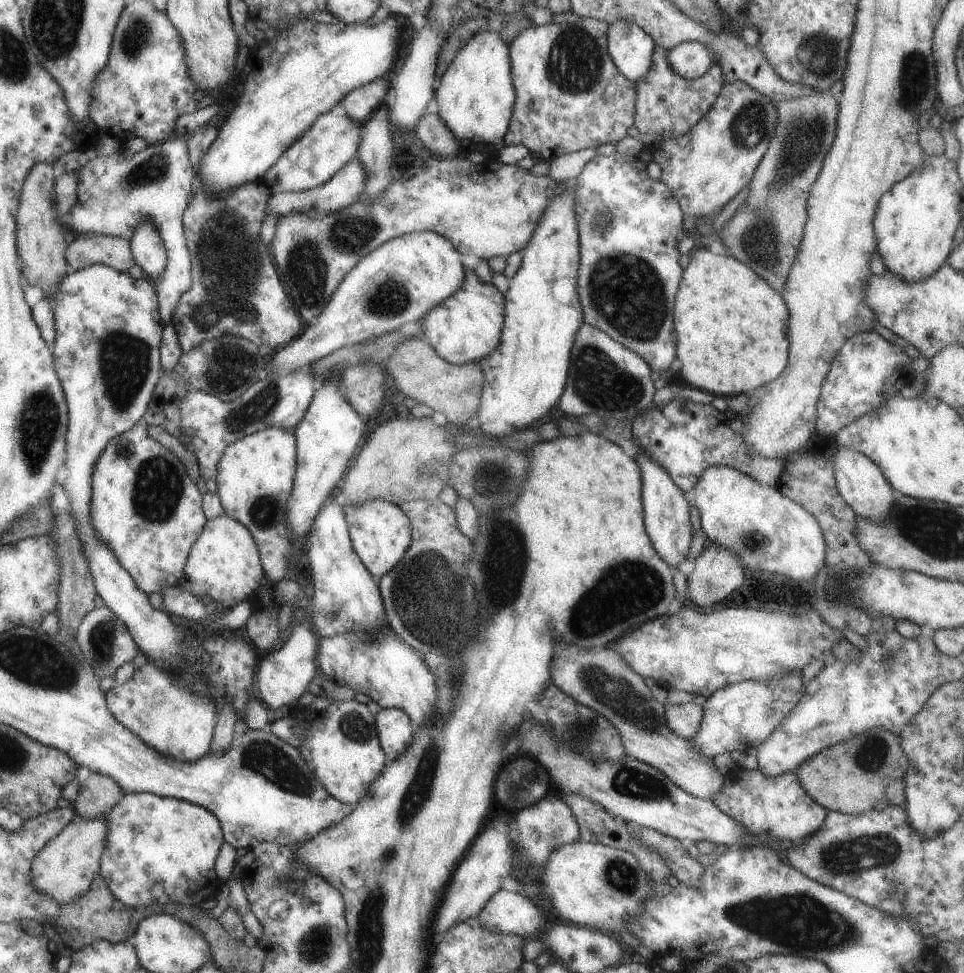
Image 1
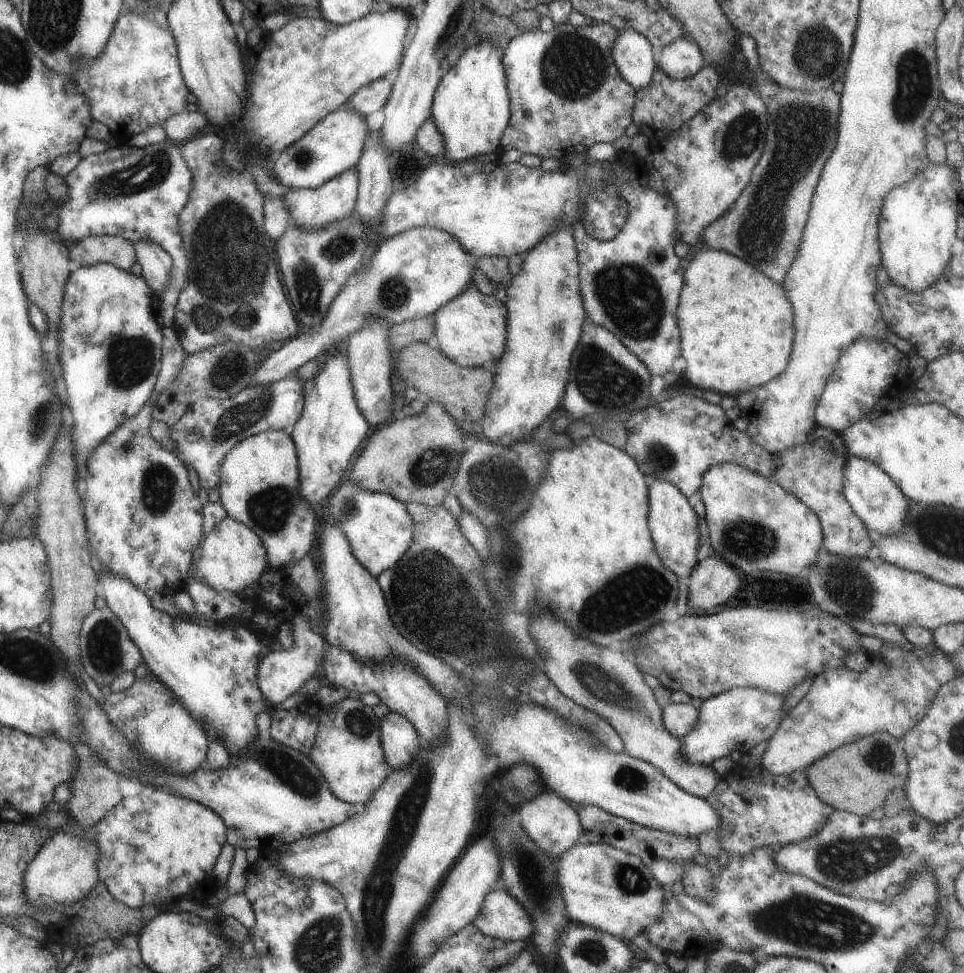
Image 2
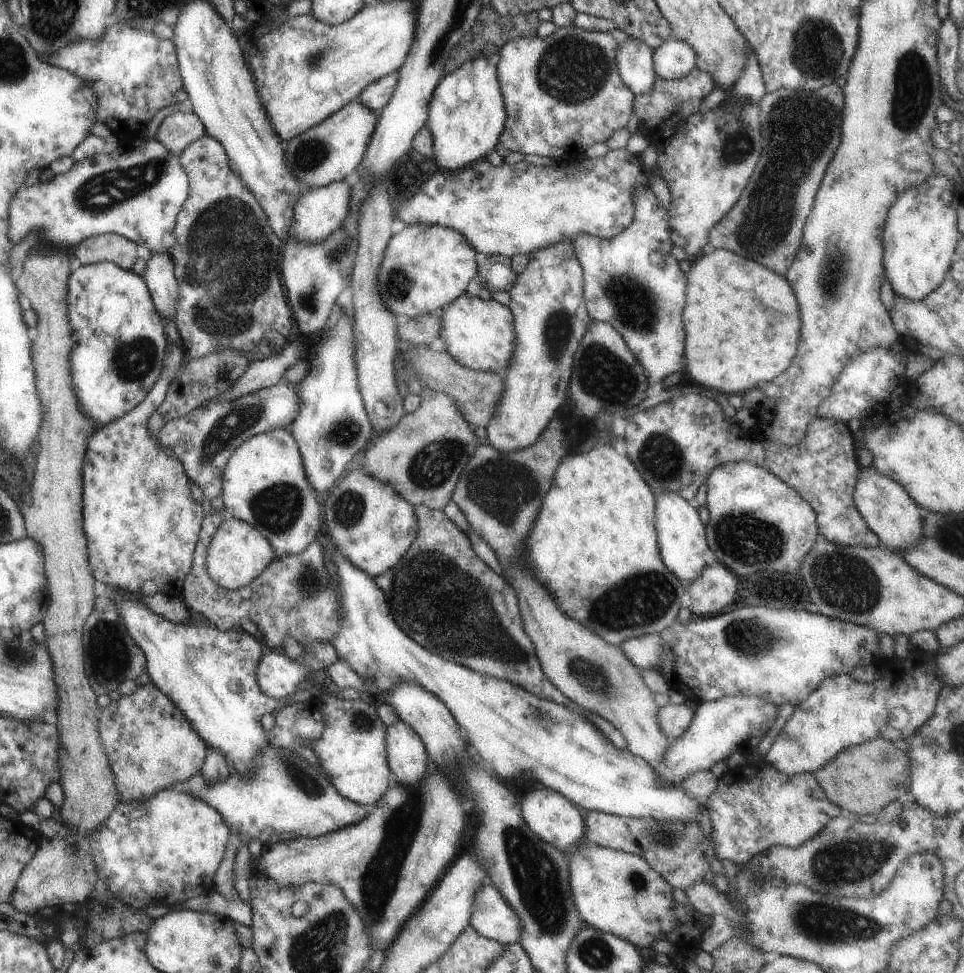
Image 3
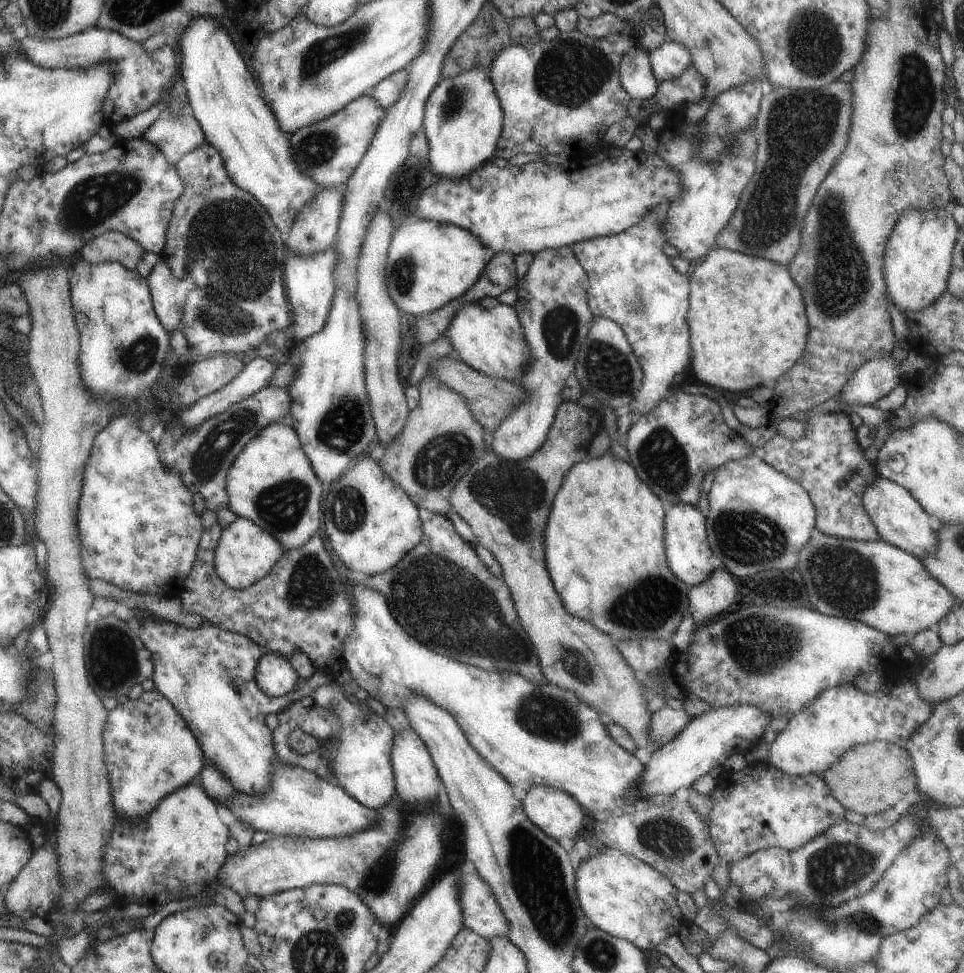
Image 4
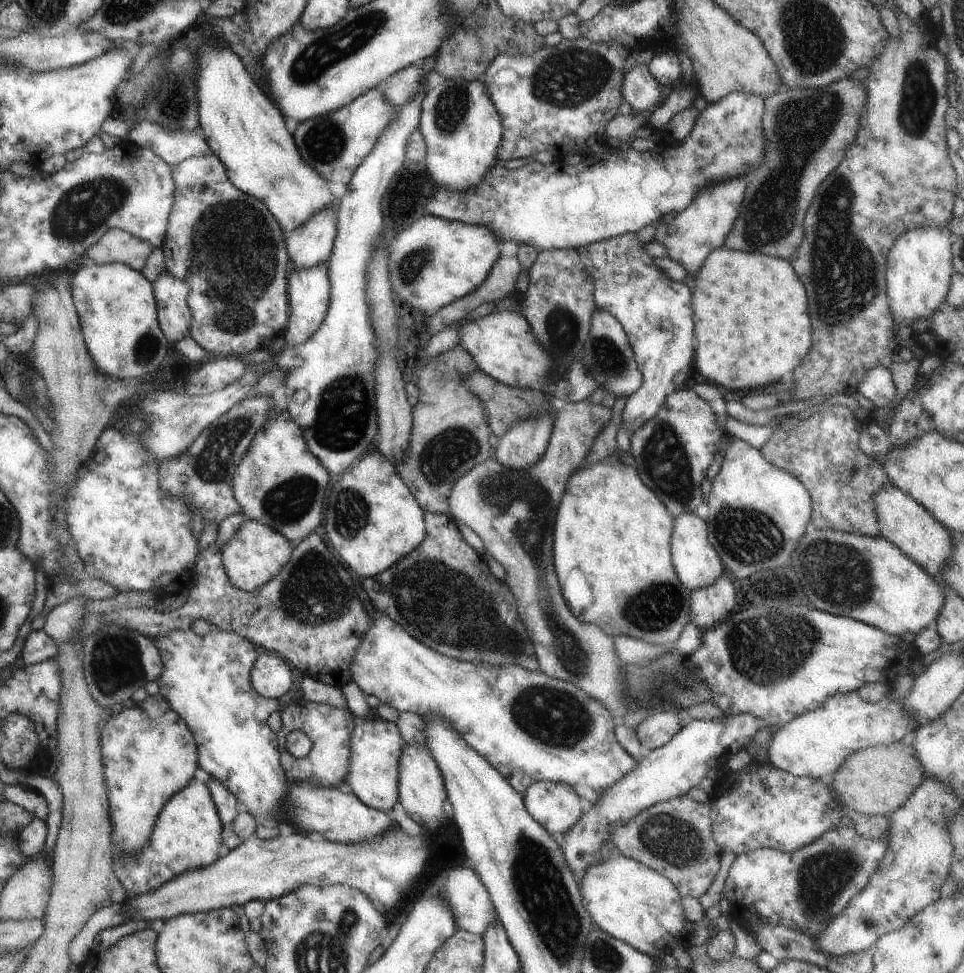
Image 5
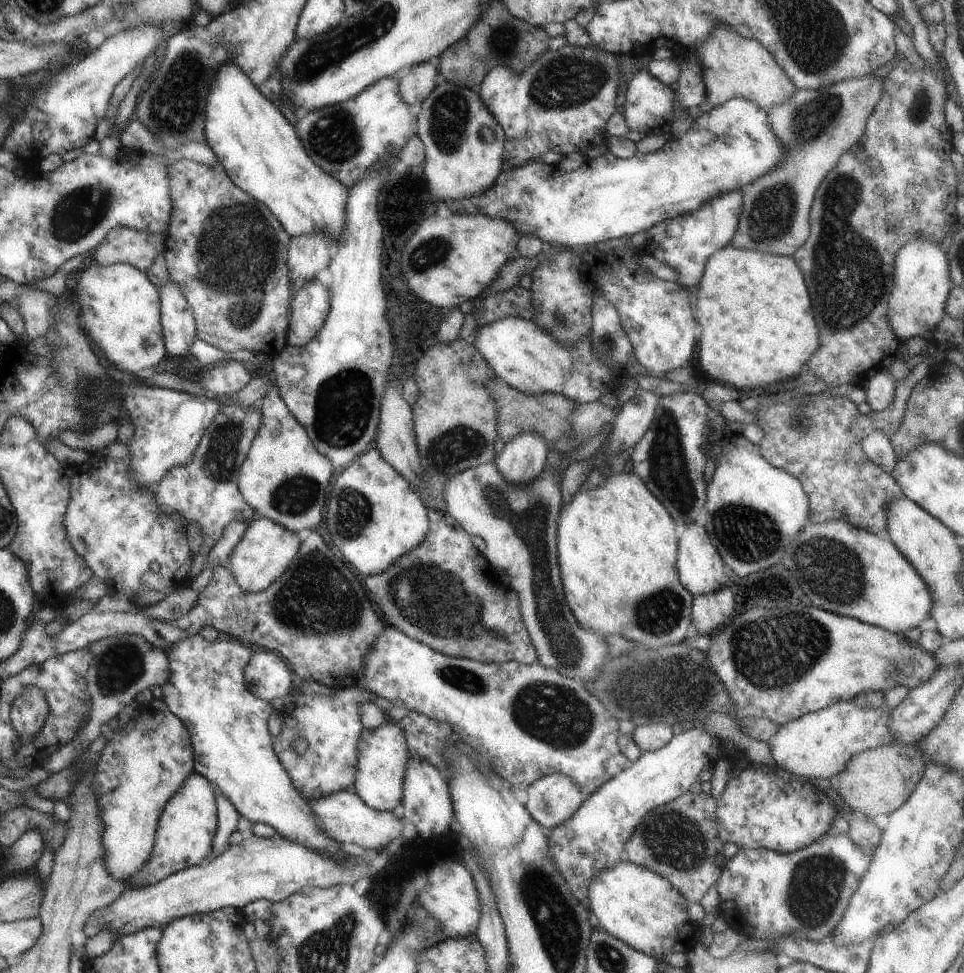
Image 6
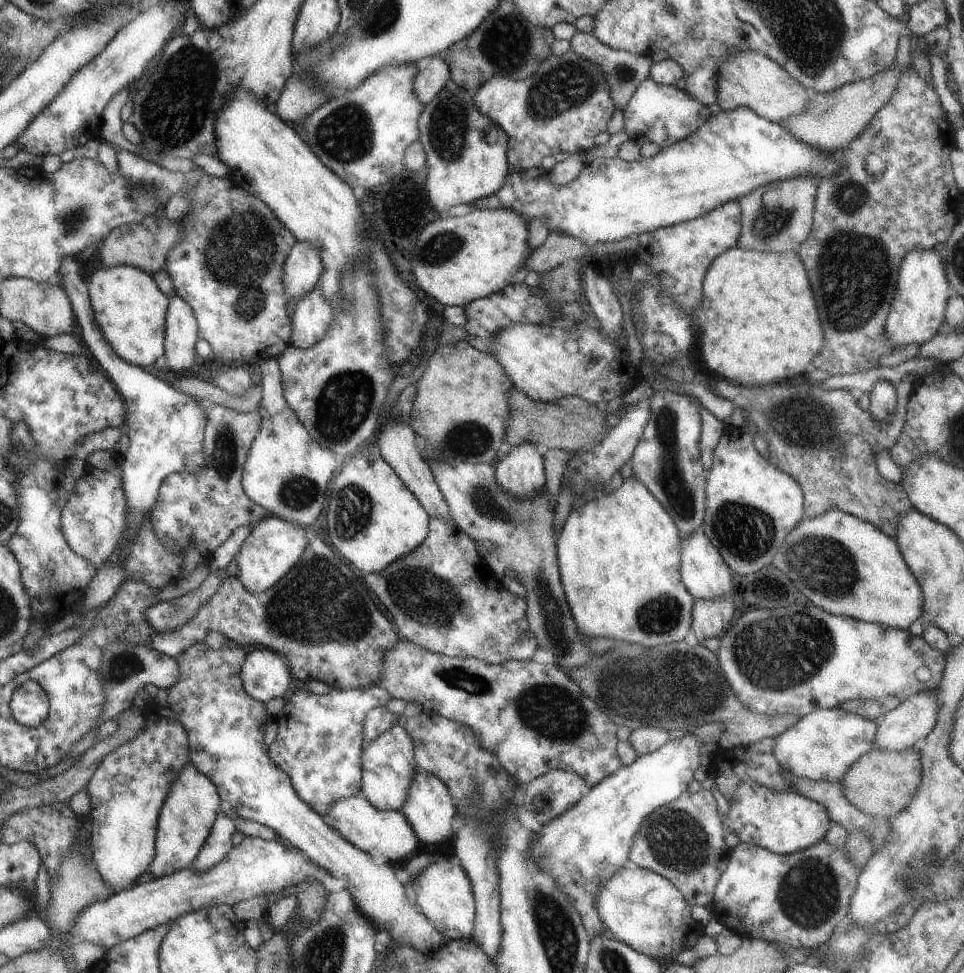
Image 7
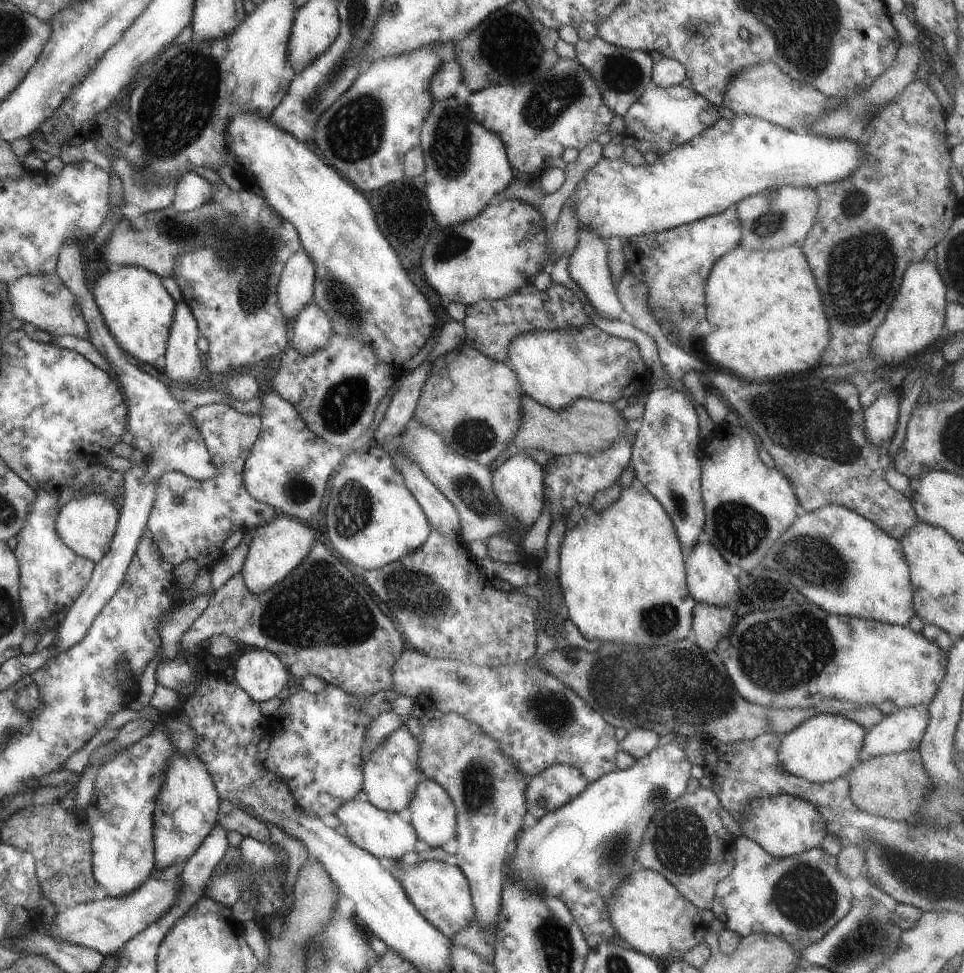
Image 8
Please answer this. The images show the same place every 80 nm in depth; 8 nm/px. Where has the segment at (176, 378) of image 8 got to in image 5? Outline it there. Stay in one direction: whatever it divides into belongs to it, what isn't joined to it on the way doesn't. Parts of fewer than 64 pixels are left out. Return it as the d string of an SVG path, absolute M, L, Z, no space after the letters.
M163 270L152 280L151 286L159 328L169 346L173 346L188 336L191 322L190 310L186 303L188 282Z

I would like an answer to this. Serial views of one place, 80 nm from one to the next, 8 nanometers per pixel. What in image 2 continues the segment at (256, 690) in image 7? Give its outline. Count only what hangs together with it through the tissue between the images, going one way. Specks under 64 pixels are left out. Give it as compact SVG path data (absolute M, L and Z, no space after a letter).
M295 615L288 622L293 644L288 650L271 650L265 654L256 666L256 685L261 696L269 702L271 710L294 692L302 690L303 683L315 676L317 666L326 655L326 640L315 632L304 615Z

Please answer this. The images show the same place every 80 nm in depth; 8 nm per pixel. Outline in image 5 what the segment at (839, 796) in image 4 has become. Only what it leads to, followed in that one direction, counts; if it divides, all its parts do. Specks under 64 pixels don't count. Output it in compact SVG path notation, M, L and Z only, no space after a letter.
M901 740L888 745L874 744L852 752L832 774L829 786L835 790L841 803L864 815L890 814L909 798L924 779L920 762L909 743Z

